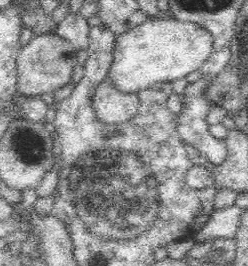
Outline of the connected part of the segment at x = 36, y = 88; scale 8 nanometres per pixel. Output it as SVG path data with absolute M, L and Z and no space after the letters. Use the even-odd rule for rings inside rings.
M45 33L45 35L31 37L31 41L19 51L19 59L17 59L19 97L21 99L41 97L43 93L55 93L63 85L71 83L71 75L77 65L77 53L79 51L69 41L61 39L57 33L49 33L49 35Z

